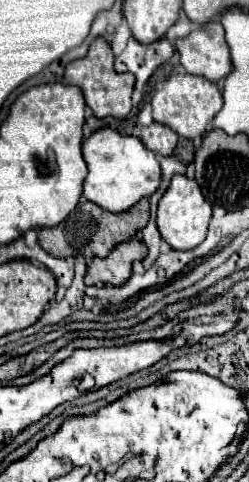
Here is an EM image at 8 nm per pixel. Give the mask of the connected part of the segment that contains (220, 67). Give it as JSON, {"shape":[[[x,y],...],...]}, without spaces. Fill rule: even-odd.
{"shape":[[[217,21],[197,27],[189,37],[175,41],[175,47],[181,55],[181,65],[189,75],[201,75],[217,83],[225,79],[233,69],[225,31]]]}

